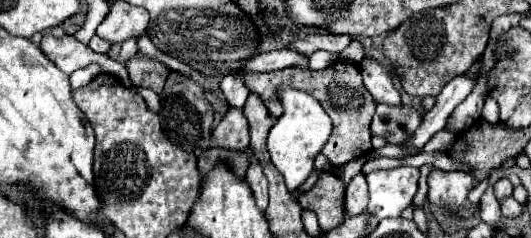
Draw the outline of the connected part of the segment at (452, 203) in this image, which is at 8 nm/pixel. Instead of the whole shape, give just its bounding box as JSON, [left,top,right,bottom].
[429,168,479,220]

